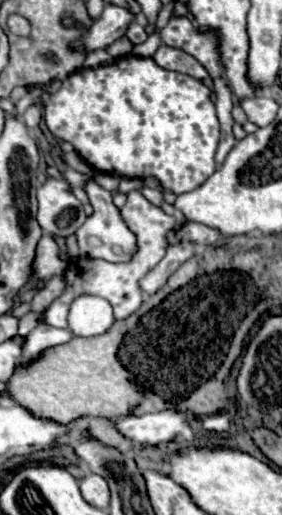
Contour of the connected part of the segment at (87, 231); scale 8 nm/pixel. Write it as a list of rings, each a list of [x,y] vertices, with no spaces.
[[[90,181],[86,185],[86,193],[90,199],[90,205],[94,207],[92,215],[84,221],[84,225],[76,231],[76,239],[78,239],[78,257],[92,257],[92,259],[104,259],[110,263],[128,263],[132,261],[132,257],[138,251],[138,243],[136,243],[136,235],[128,229],[128,225],[124,223],[120,209],[112,203],[112,193],[102,189],[100,185],[96,185],[94,181]]]

